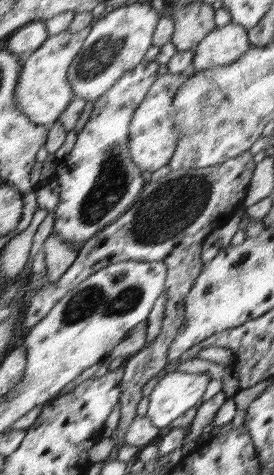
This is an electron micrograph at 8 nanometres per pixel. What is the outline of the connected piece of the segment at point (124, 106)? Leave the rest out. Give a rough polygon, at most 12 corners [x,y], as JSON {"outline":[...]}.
{"outline":[[139,64],[95,100],[56,173],[55,231],[73,248],[147,186],[133,113],[159,78]]}

